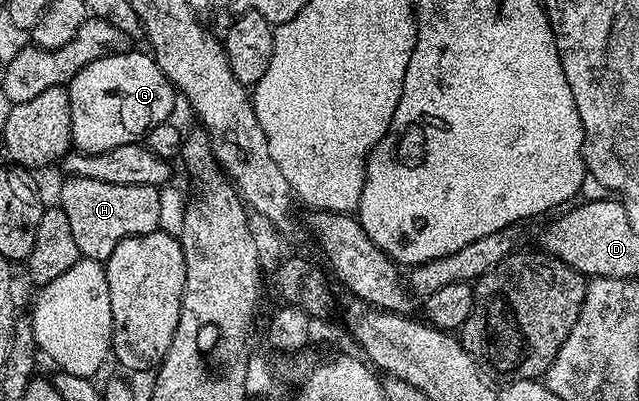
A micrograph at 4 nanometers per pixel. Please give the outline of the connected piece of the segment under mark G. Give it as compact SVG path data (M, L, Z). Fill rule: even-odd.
M137 48L130 49L127 54L112 54L99 60L91 60L87 68L83 68L68 84L71 110L72 145L86 154L107 152L111 148L119 148L123 144L141 142L151 128L170 121L173 114L173 97L175 91L168 76L159 68L152 53L140 54Z

